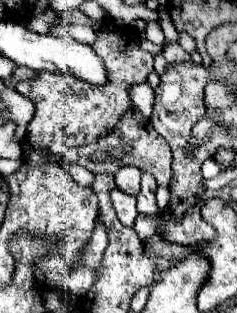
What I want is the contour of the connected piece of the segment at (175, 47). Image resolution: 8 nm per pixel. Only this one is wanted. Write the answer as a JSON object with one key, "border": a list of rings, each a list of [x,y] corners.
{"border":[[[167,42],[163,46],[163,56],[165,56],[167,64],[171,64],[171,62],[185,62],[185,60],[189,62],[191,60],[191,54],[185,52],[177,42]]]}

